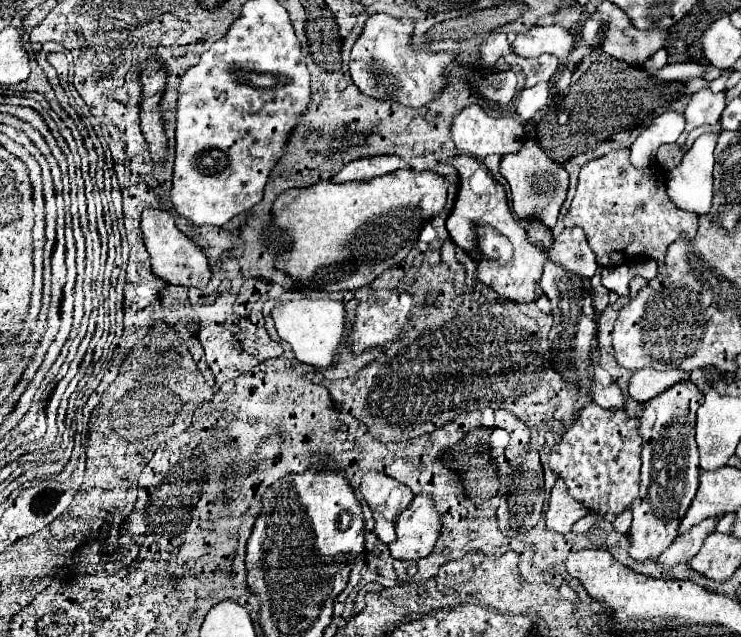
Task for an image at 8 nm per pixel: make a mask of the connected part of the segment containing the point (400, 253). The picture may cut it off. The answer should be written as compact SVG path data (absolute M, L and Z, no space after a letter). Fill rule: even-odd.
M398 169L394 173L370 181L320 181L310 187L288 189L272 207L274 227L280 227L292 239L288 253L276 259L276 267L286 271L298 281L298 289L324 289L324 291L352 291L372 283L388 267L400 265L418 243L422 227L438 217L446 205L448 179L434 171Z

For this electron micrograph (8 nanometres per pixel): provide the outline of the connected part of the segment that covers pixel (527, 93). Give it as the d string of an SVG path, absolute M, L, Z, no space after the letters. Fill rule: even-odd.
M538 83L532 89L522 89L520 95L514 99L514 111L522 121L530 121L538 111L546 107L548 101L548 85Z

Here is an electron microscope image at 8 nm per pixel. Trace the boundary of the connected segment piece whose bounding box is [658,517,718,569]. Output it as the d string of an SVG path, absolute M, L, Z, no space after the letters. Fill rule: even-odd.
M708 517L704 519L702 523L698 523L696 527L692 527L688 533L680 533L672 545L658 557L658 563L668 569L676 563L684 563L684 561L690 561L702 547L704 539L716 529L716 523L718 523L718 517Z

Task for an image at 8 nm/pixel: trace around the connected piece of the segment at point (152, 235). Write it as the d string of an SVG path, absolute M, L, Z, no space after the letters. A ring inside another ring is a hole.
M146 209L142 217L142 233L144 243L152 259L152 271L160 279L172 285L184 285L184 287L206 287L210 279L210 263L200 245L196 245L190 237L186 237L176 225L170 213L160 209Z

